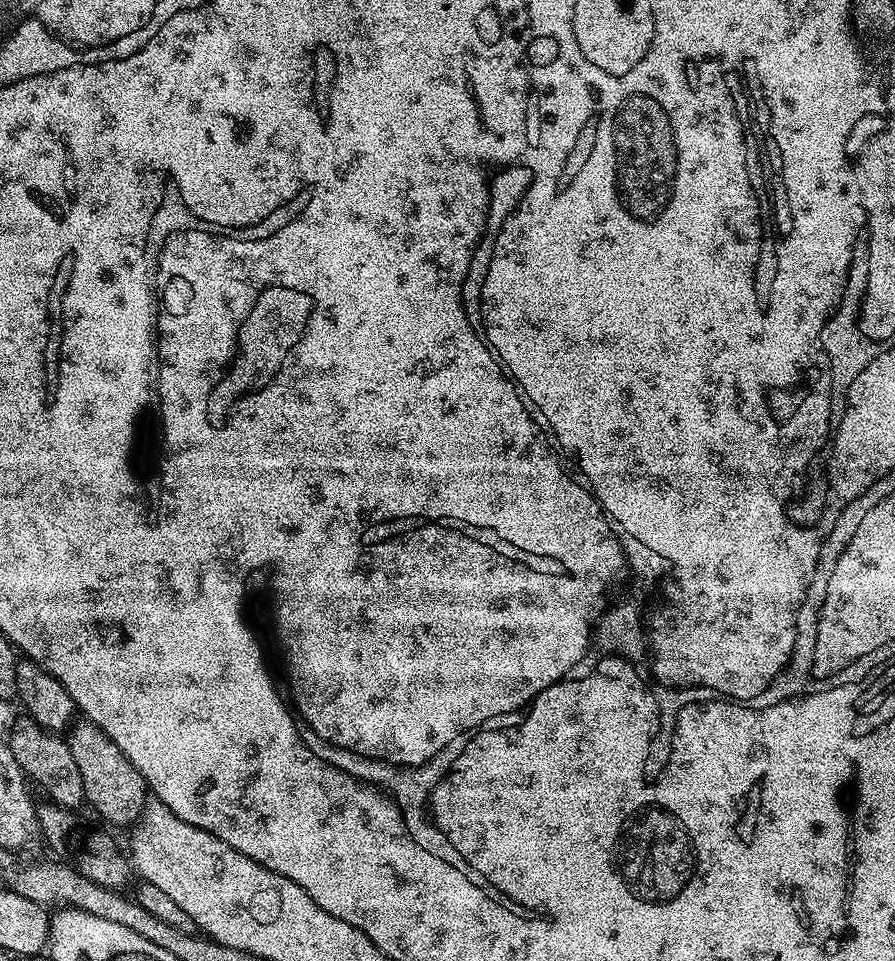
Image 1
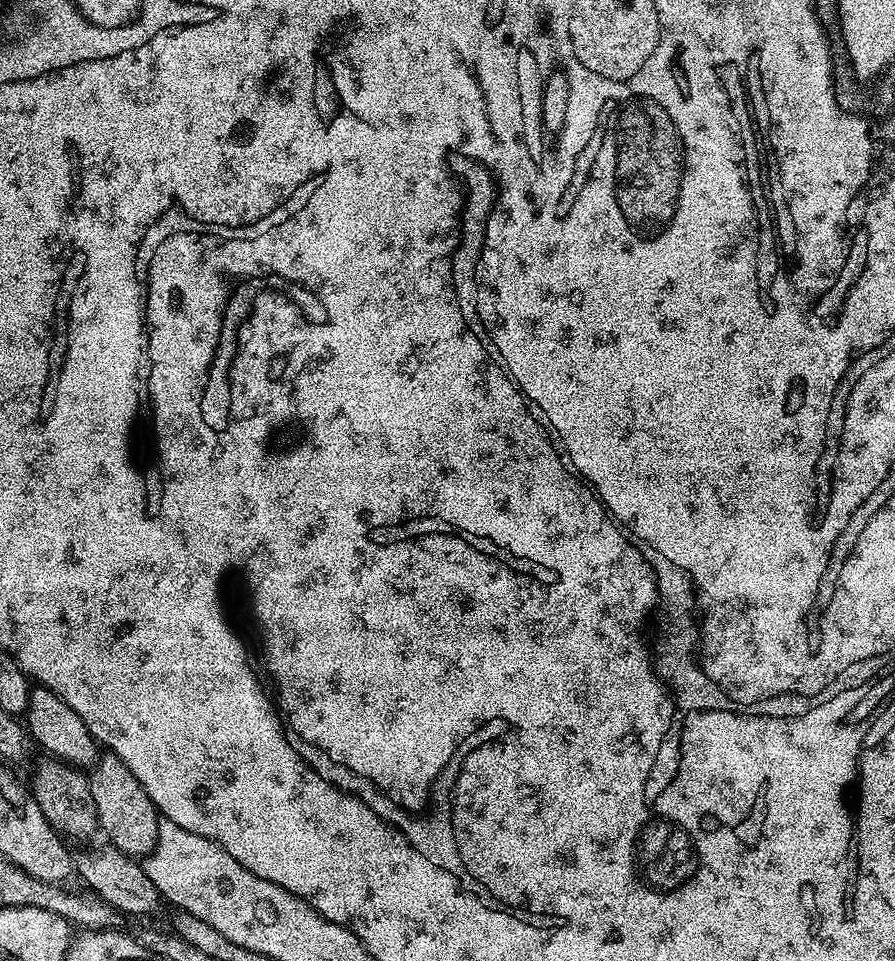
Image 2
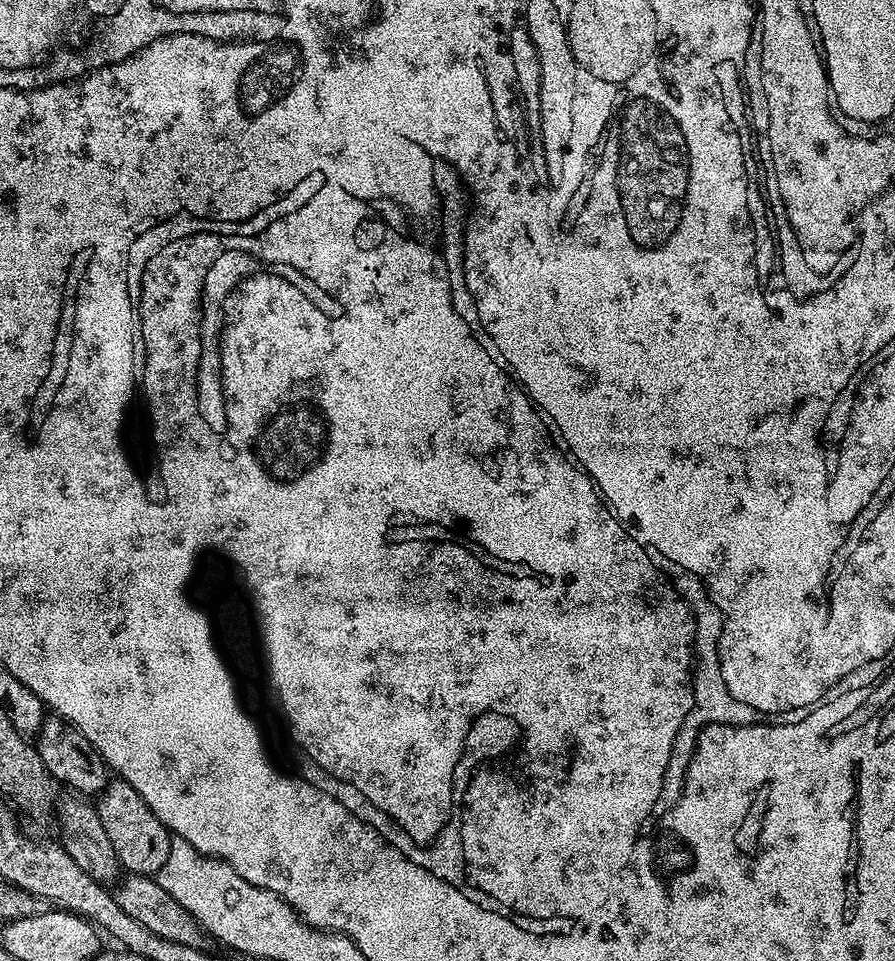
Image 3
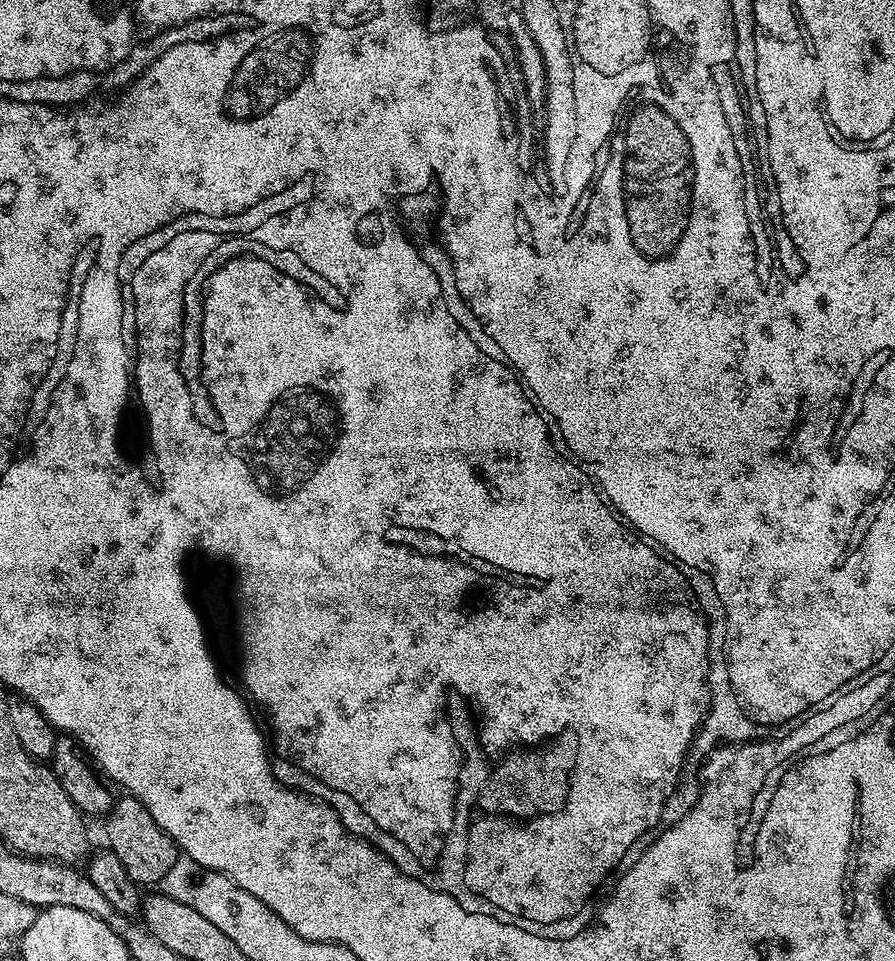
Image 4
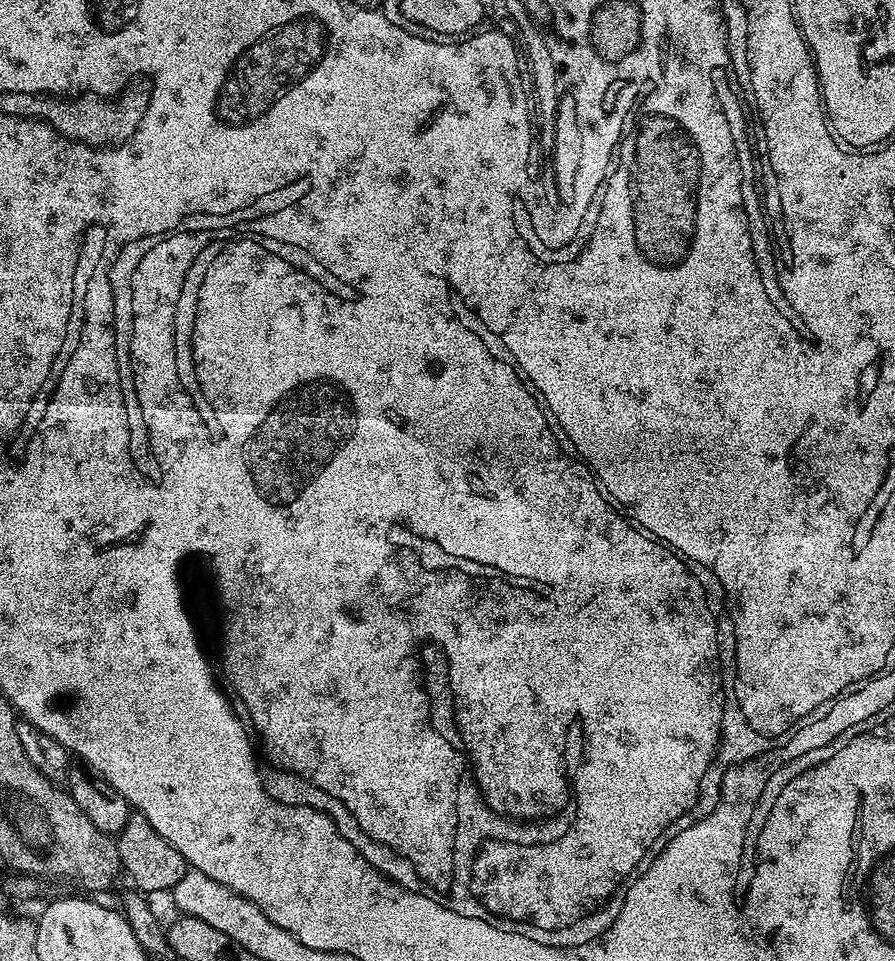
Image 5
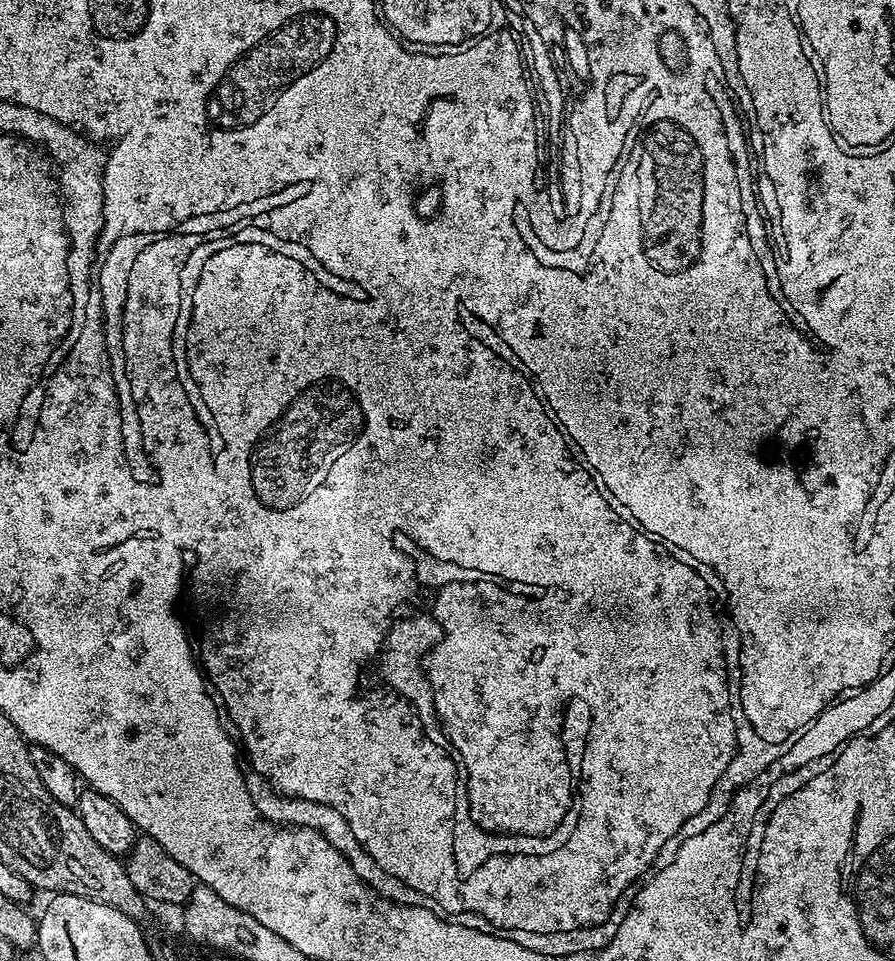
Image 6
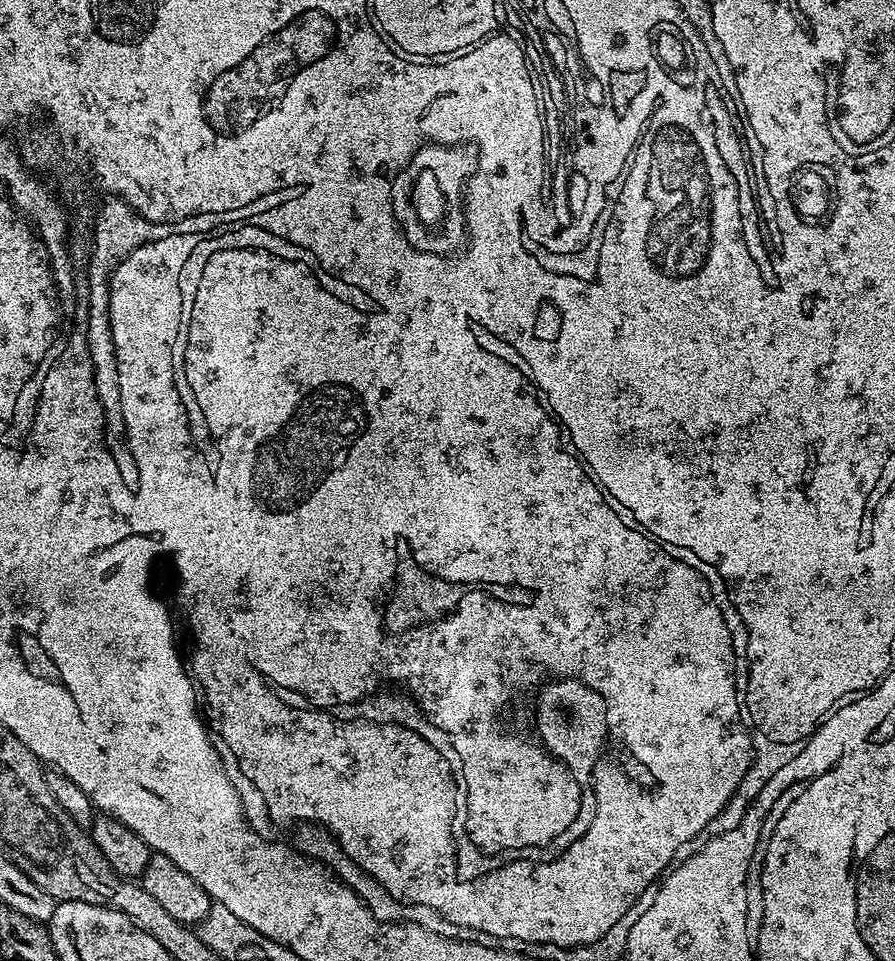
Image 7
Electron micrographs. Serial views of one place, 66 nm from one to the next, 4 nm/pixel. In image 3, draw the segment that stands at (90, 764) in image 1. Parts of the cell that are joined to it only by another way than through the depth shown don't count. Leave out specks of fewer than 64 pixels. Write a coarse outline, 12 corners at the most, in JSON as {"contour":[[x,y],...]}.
{"contour":[[130,782],[98,811],[121,869],[155,877],[174,837]]}

